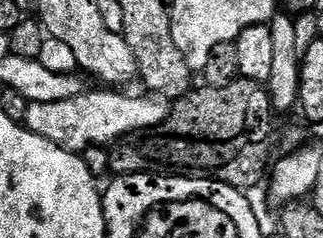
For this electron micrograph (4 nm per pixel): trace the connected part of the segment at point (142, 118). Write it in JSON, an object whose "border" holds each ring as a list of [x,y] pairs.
{"border":[[[118,89],[102,90],[106,91],[88,91],[68,101],[28,103],[24,126],[27,131],[47,139],[52,145],[81,153],[90,147],[113,145],[133,131],[148,131],[170,116],[171,104],[165,99],[147,97],[145,94],[121,95]]]}

